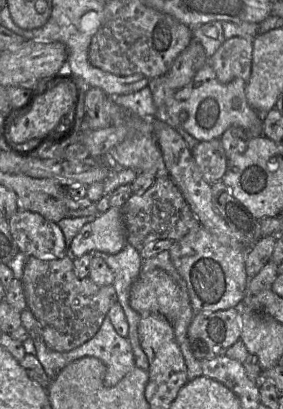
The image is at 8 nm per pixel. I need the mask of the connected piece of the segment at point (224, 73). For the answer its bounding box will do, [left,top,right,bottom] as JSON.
[209,37,253,83]

